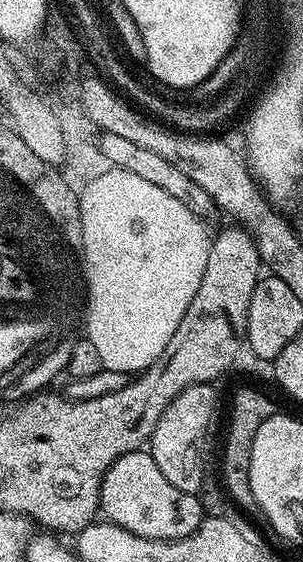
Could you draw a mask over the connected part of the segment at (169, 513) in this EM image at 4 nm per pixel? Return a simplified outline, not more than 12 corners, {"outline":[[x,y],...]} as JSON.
{"outline":[[146,450],[112,462],[98,499],[109,523],[149,540],[190,536],[201,499]]}

